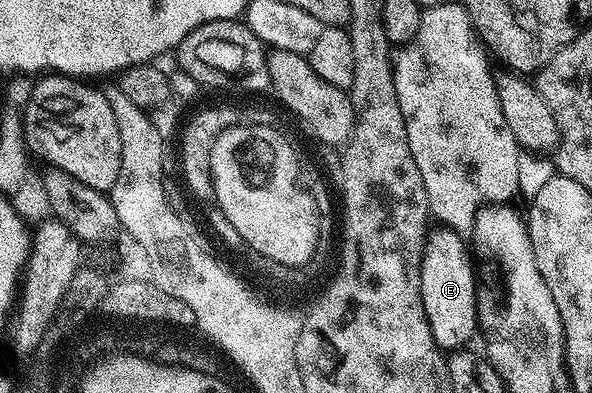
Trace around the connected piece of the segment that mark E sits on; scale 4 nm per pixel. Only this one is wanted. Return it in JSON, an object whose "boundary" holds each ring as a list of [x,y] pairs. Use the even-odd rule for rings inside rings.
{"boundary":[[[436,227],[424,242],[422,267],[422,307],[430,323],[436,348],[441,351],[460,351],[475,333],[478,333],[478,308],[476,309],[476,273],[468,258],[468,249],[459,232],[447,227]]]}

